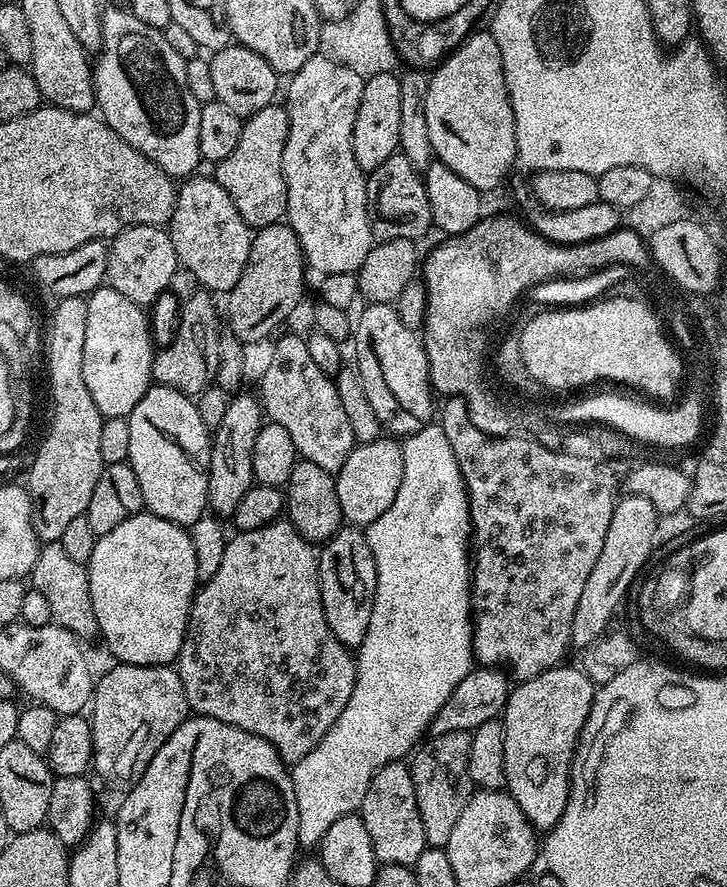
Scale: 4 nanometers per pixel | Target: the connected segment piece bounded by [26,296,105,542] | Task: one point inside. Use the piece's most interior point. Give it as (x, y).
(63, 475)

